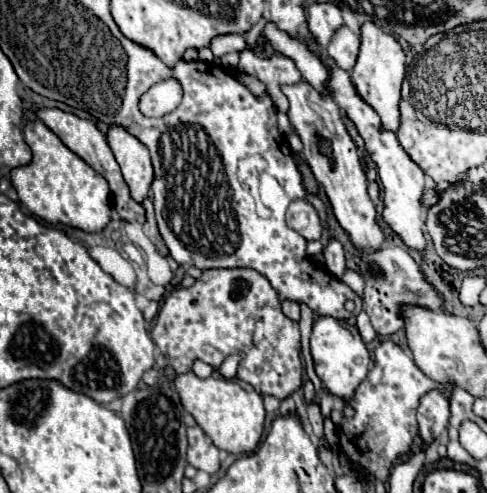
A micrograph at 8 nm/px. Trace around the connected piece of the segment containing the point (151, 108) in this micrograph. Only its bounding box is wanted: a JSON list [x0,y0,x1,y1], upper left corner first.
[140,80,183,117]

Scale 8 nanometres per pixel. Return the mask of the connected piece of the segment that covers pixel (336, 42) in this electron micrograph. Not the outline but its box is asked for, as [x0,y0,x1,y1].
[326,25,360,71]

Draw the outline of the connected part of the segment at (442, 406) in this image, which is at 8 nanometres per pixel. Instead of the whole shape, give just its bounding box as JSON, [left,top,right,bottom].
[418,391,450,447]

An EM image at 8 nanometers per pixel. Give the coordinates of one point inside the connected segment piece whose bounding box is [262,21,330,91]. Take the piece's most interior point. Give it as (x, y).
(313, 70)

